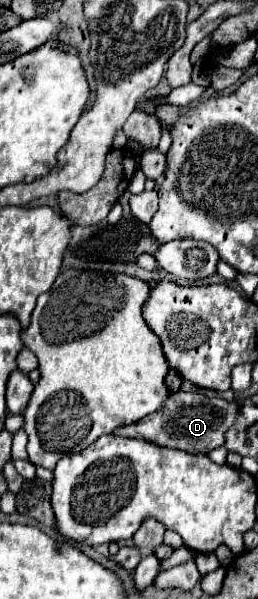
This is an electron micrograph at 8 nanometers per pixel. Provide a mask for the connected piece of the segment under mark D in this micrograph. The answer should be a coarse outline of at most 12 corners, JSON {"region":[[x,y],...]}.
{"region":[[198,392],[164,406],[116,436],[208,454],[224,444],[236,402]]}

